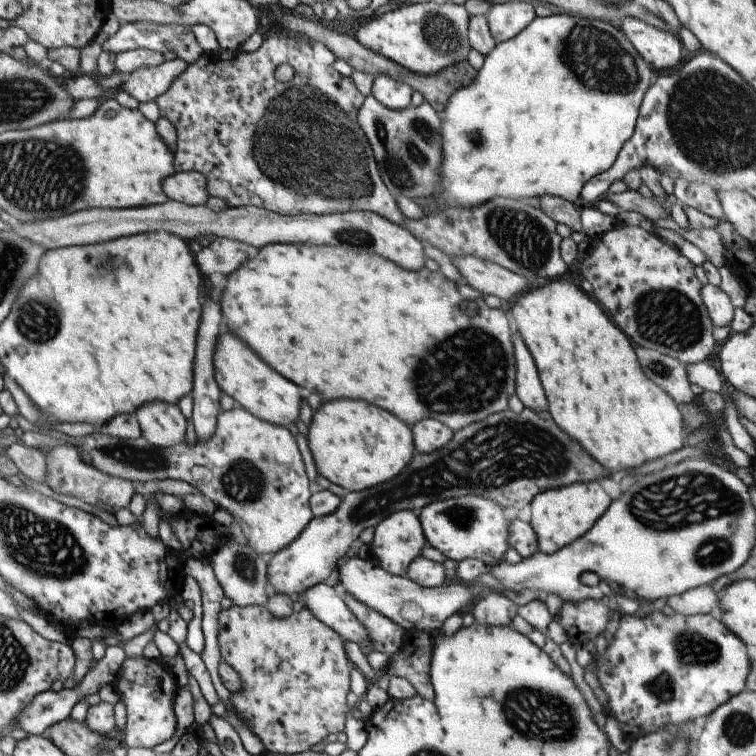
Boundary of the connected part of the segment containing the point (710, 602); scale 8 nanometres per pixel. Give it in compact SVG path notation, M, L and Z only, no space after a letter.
M700 585L683 594L671 596L665 602L671 610L681 615L712 614L718 608L719 595L712 588Z

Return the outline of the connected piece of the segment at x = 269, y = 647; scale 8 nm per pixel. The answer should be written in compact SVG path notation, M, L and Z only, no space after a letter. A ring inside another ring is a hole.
M264 604L233 605L221 610L217 616L217 647L220 659L233 668L241 680L241 690L229 696L229 704L233 712L243 718L247 728L255 732L268 753L301 753L344 731L345 716L352 711L345 703L349 692L350 662L346 662L343 640L319 622L309 608L302 607L287 618L271 616Z

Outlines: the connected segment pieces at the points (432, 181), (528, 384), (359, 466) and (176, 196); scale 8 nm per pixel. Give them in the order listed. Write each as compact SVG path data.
M372 95L365 96L363 104L357 110L357 124L367 140L376 163L376 168L381 177L382 184L392 196L403 196L407 199L429 198L439 188L439 166L441 166L441 136L439 136L440 115L426 102L417 108L405 108L404 110L390 110L382 106Z
M511 334L511 345L515 360L515 395L523 407L533 410L533 413L546 410L547 402L537 370L525 344L521 344L519 334Z
M363 400L323 402L311 416L307 444L317 474L348 491L372 488L394 478L408 466L415 451L411 430L405 424Z
M176 171L161 180L161 190L165 198L185 205L198 206L207 202L205 176L189 171Z

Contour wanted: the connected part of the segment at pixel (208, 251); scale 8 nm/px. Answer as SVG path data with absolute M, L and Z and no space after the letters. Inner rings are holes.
M224 237L213 238L205 248L193 255L193 260L203 274L230 274L250 256L249 246Z

